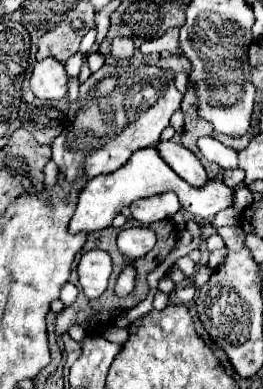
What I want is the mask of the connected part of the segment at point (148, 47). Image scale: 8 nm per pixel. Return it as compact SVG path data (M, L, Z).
M170 28L162 38L152 40L152 42L144 42L140 46L140 50L144 54L152 54L152 52L170 52L176 54L178 52L178 28Z

